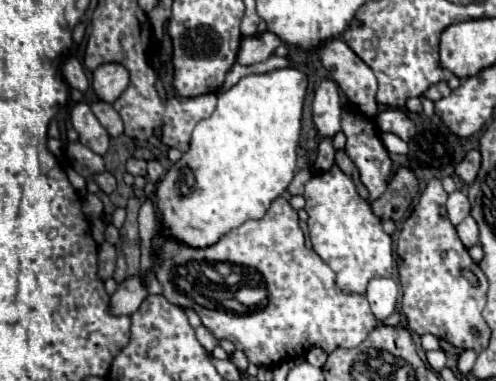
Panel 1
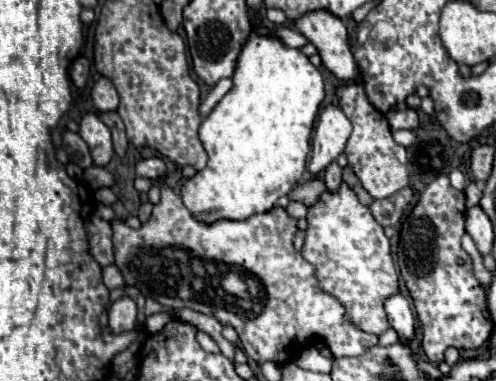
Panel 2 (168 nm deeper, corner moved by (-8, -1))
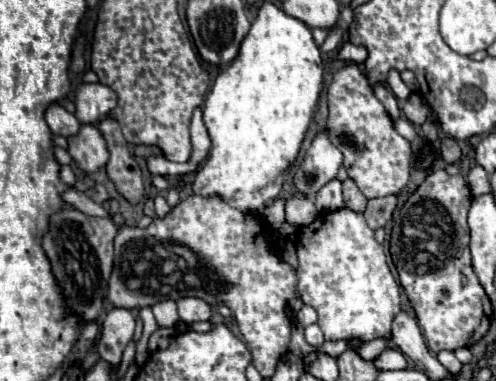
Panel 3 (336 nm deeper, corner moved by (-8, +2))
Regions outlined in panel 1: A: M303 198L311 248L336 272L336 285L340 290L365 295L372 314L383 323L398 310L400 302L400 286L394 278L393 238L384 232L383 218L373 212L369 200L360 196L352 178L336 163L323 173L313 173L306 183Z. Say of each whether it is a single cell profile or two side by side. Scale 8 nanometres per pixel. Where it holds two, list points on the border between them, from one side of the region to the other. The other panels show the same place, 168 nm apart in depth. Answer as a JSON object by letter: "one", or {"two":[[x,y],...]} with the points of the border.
{"A":{"two":[[393,277],[373,277],[365,285],[365,294]]}}

